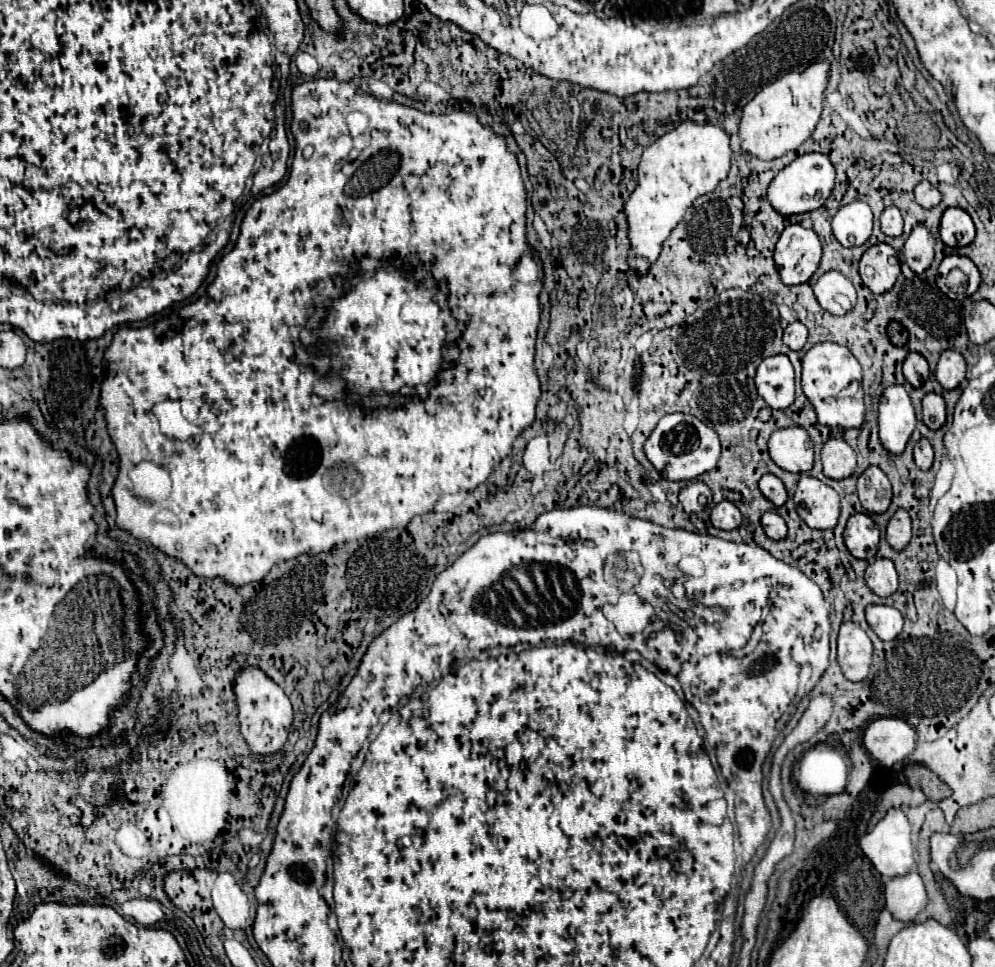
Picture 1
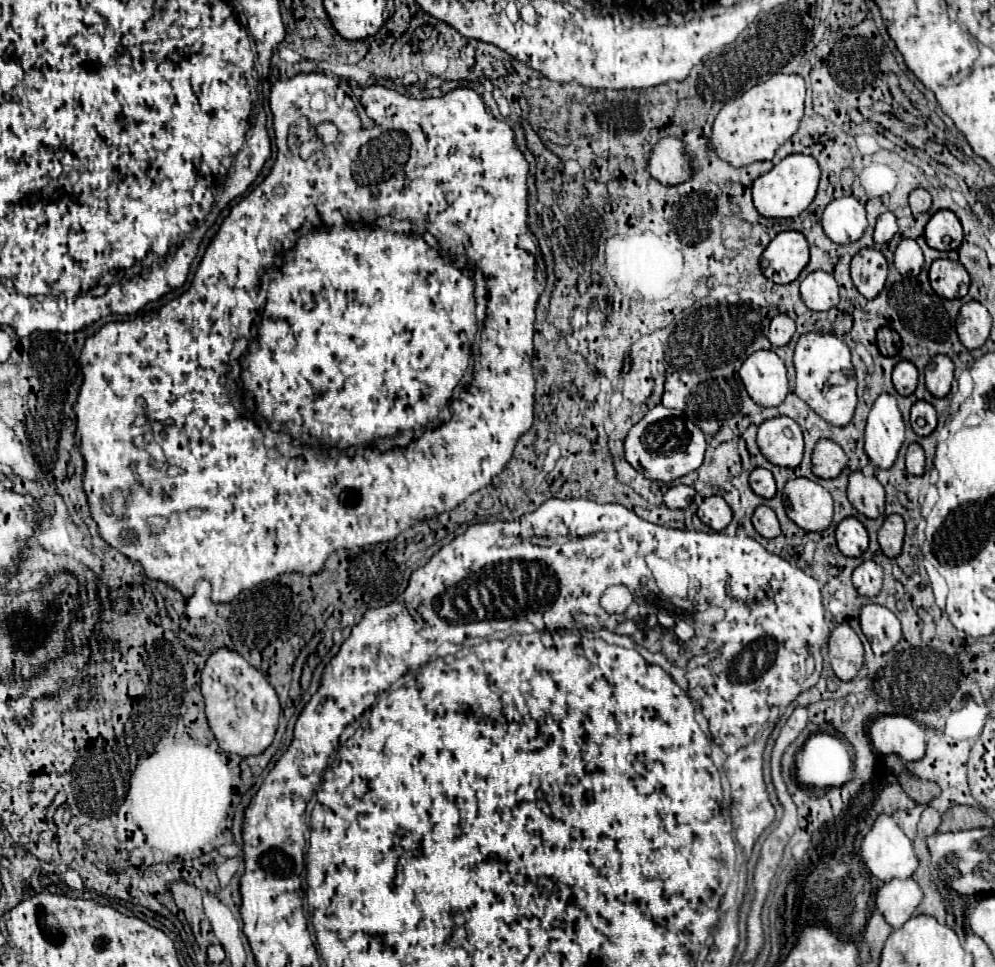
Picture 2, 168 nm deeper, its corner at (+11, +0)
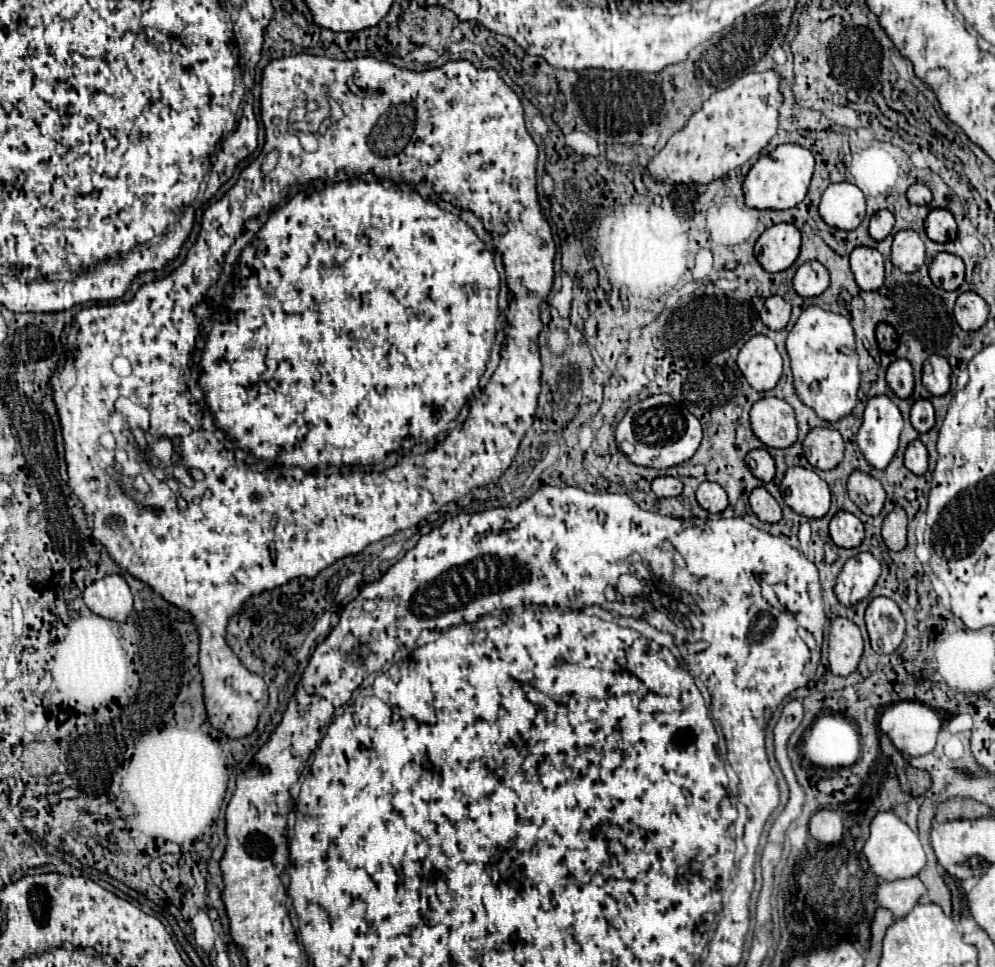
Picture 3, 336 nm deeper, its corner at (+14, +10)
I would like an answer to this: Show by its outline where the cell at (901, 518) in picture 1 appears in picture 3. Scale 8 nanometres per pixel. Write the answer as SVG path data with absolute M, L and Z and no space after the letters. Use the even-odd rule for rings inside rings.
M896 506L884 520L882 538L890 550L904 550L906 548L906 526L908 518L904 508Z

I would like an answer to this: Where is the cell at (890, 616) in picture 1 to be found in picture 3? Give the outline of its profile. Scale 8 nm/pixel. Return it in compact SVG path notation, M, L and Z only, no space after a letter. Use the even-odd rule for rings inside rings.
M874 598L868 604L866 628L878 654L892 654L904 640L904 616L890 598Z

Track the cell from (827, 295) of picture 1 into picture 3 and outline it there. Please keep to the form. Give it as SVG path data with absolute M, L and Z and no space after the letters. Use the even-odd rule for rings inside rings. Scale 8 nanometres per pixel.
M812 260L812 262L804 262L796 274L794 274L794 280L792 280L792 286L796 290L798 296L804 296L804 298L810 298L810 296L818 296L822 294L830 284L830 274L828 270Z

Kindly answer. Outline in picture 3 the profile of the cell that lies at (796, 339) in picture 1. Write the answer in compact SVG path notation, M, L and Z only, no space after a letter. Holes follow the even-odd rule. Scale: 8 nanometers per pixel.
M770 296L760 318L770 330L782 330L790 320L790 304L784 302L780 296Z

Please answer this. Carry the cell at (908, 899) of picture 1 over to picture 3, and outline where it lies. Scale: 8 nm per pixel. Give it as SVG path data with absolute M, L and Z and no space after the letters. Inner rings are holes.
M918 876L914 878L906 878L906 880L894 880L894 882L882 882L876 890L876 904L880 908L886 908L894 914L894 918L904 918L920 900L920 896L926 894L926 886L922 884L922 880Z

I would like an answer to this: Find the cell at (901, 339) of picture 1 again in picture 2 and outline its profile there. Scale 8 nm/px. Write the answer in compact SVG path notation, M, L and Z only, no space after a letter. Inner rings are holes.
M893 328L877 330L877 346L883 356L895 356L901 350L901 338Z

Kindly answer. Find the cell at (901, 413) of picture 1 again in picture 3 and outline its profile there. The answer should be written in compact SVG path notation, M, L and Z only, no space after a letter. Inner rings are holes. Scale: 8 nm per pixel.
M886 396L870 398L856 442L866 462L878 470L886 470L898 450L902 432L902 414Z

